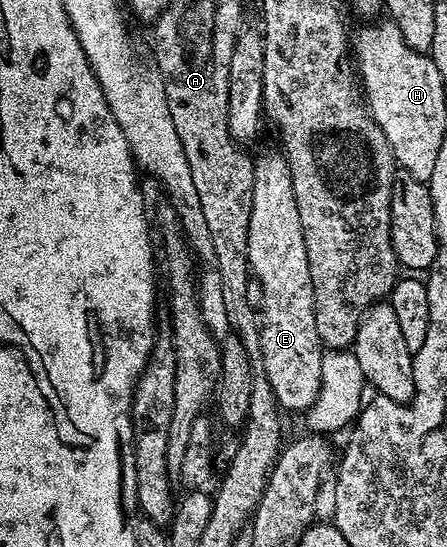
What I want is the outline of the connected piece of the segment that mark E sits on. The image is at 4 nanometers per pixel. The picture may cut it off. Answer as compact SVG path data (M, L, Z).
M284 154L256 155L253 163L253 191L251 192L251 220L247 232L247 256L252 277L261 285L259 317L261 320L261 351L265 365L265 379L277 397L278 407L284 411L305 412L320 390L320 368L323 347L319 332L315 332L315 296L311 288L311 268L307 268L307 244L303 244L303 224L299 224L299 208L291 188L291 170Z

